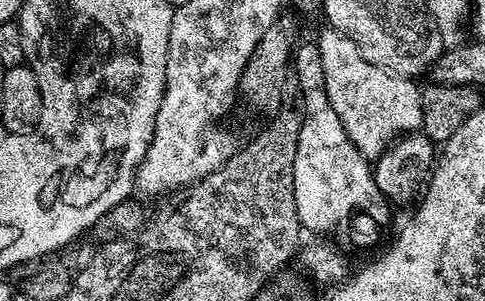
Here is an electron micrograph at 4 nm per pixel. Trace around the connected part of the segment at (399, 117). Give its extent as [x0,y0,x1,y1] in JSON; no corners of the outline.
[316,26,422,158]

